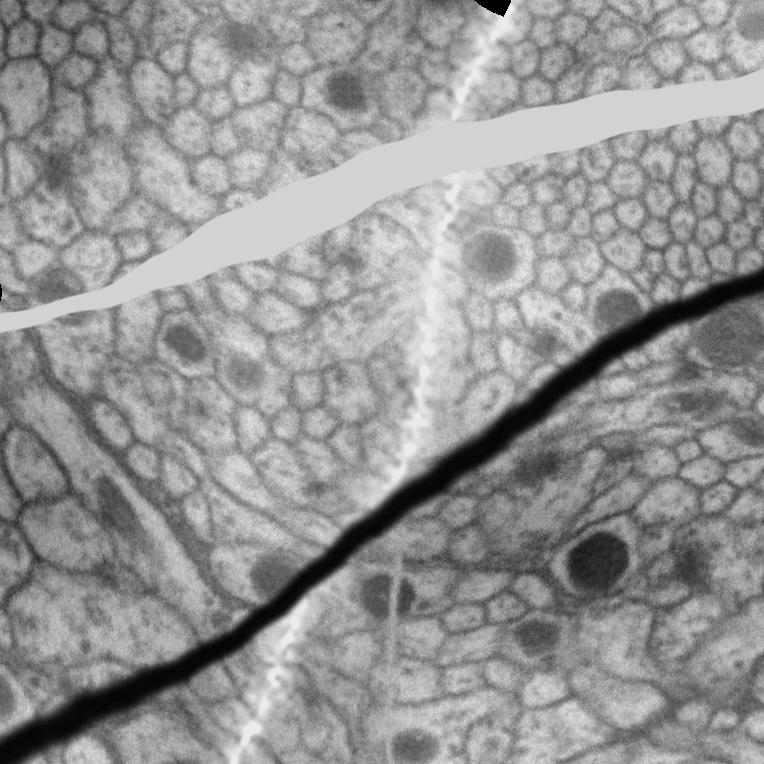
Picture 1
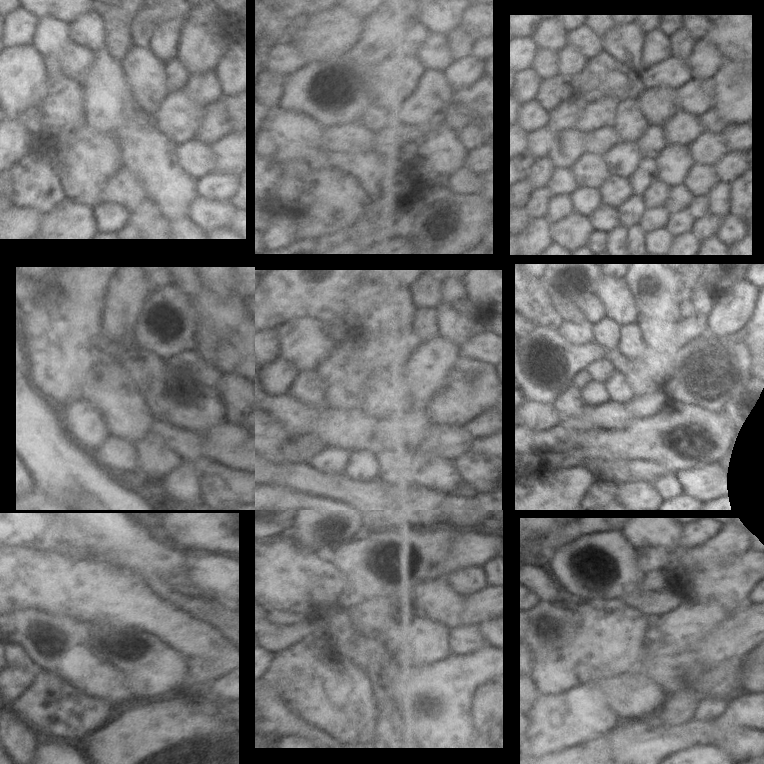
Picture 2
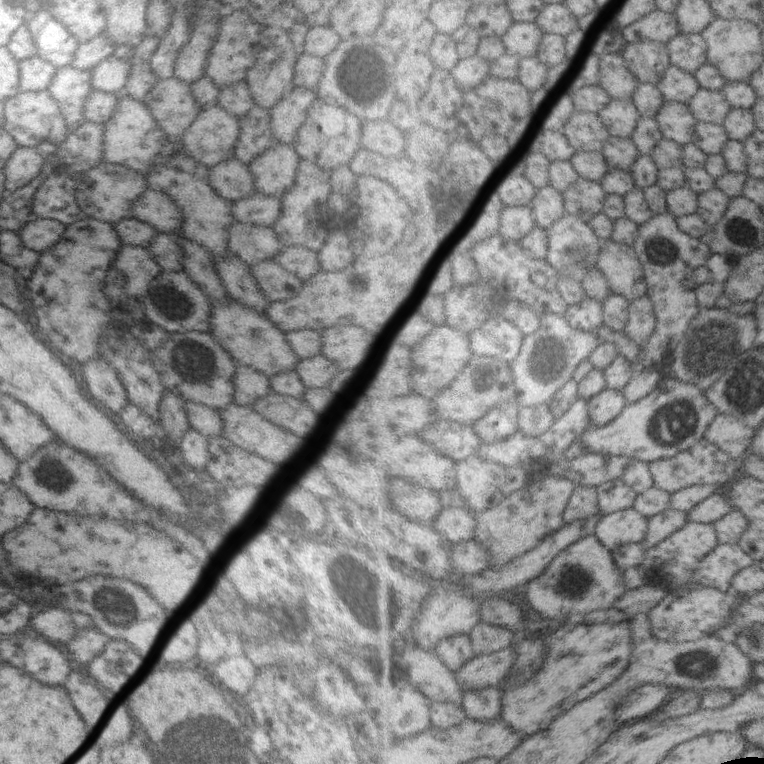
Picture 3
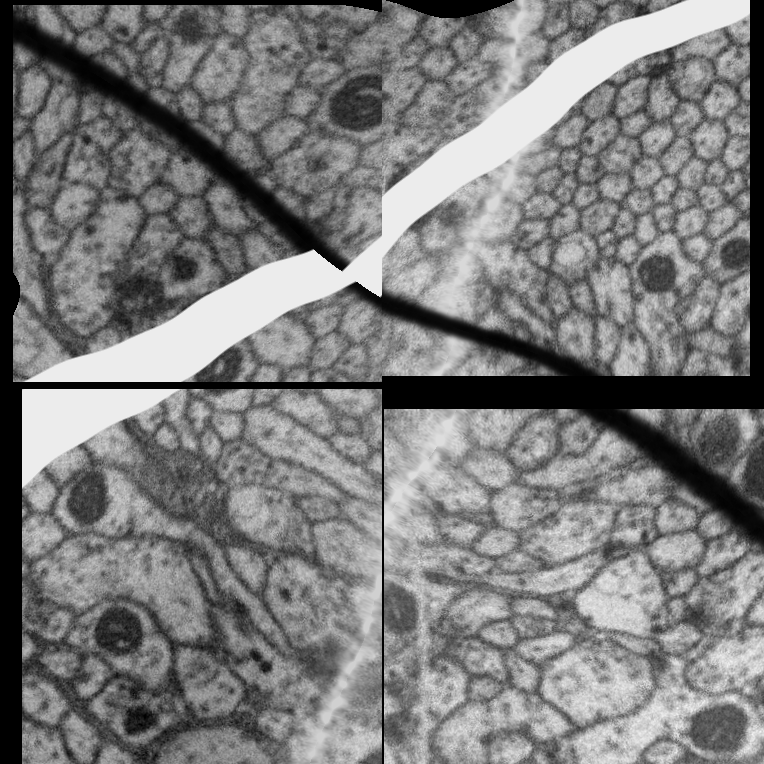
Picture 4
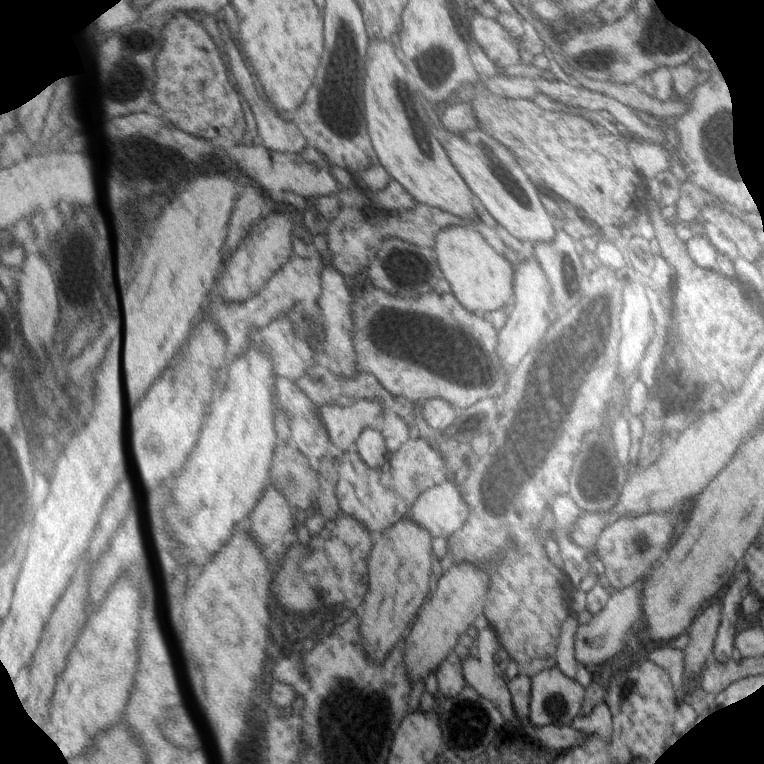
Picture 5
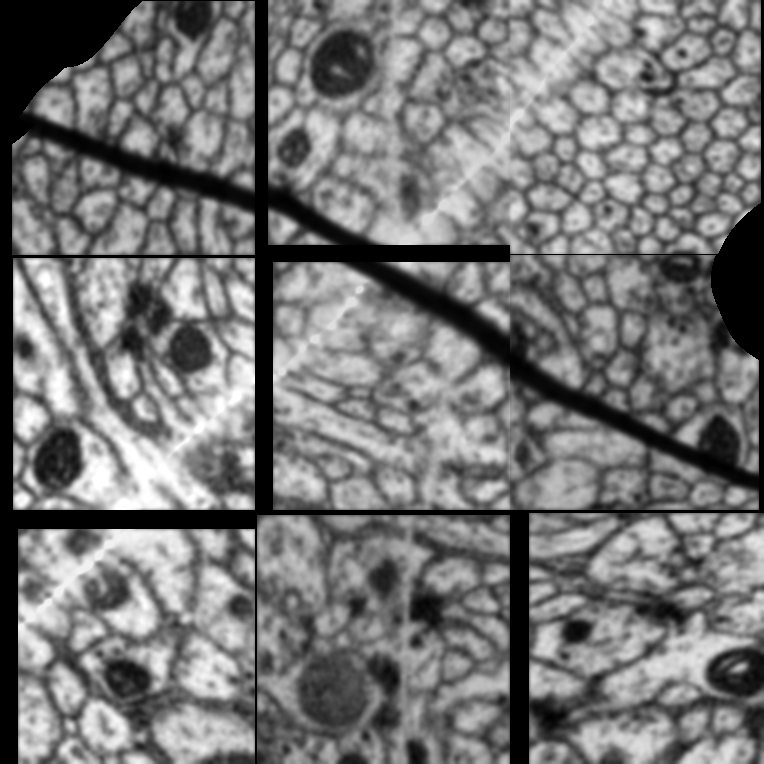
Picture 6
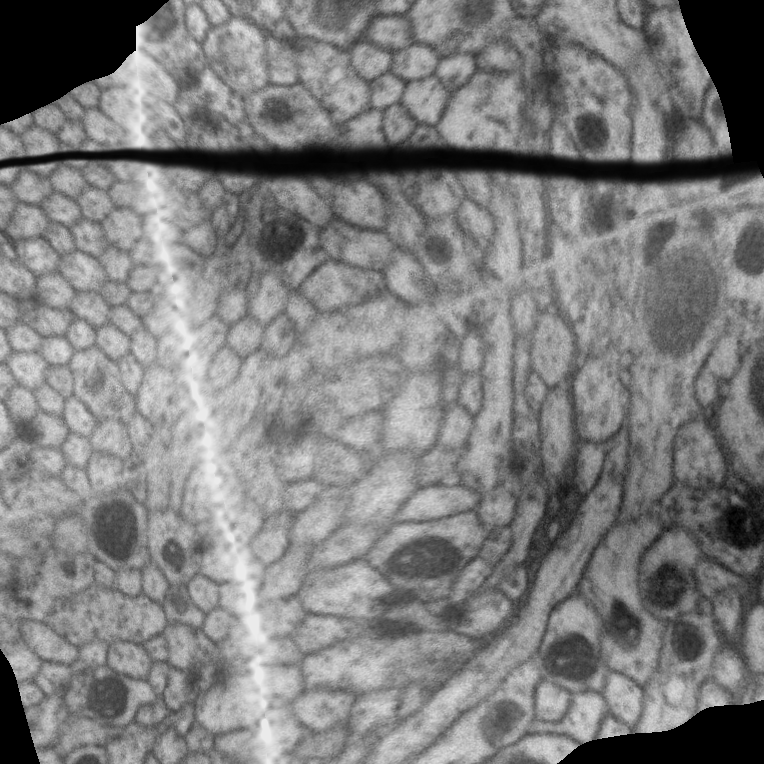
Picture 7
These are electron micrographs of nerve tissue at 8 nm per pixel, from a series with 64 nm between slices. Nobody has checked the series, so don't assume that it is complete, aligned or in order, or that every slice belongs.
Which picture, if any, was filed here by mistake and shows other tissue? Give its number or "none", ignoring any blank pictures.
5

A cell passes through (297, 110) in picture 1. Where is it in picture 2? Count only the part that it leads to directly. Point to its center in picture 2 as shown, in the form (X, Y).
(287, 136)

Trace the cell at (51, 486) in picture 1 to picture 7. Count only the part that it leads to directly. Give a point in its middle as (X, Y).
(550, 702)

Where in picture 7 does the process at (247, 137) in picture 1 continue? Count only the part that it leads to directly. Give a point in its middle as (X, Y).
(154, 583)

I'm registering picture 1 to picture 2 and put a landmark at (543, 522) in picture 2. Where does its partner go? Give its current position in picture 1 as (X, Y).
(545, 522)

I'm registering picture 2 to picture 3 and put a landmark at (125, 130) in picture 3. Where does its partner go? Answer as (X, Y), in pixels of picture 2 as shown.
(107, 96)

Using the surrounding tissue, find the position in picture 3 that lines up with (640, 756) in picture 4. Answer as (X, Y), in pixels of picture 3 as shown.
(619, 717)

